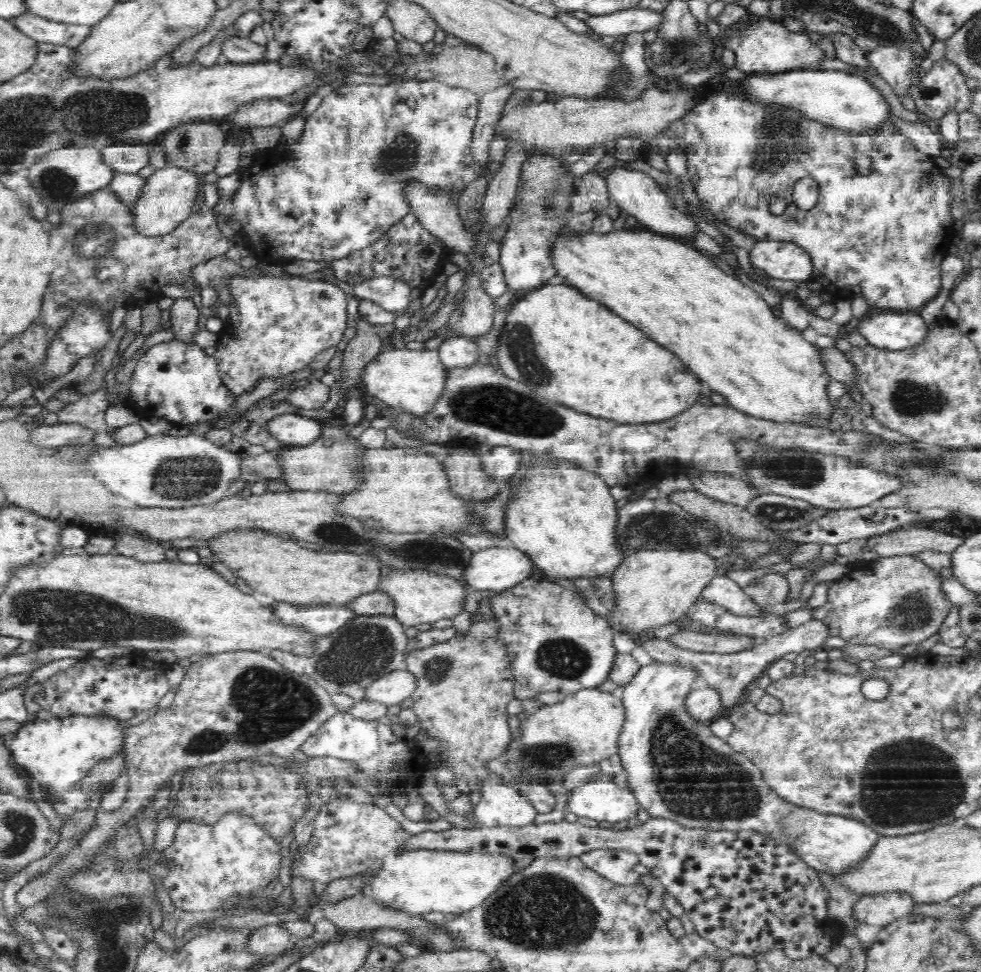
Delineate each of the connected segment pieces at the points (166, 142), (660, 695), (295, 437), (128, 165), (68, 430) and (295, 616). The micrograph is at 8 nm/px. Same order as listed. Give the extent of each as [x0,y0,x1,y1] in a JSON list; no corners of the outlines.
[[162,119,226,175],[619,660,882,879],[268,412,325,447],[103,142,151,174],[32,421,98,447],[274,601,359,639]]

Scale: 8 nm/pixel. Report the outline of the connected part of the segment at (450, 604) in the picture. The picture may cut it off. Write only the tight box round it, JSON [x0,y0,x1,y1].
[380,572,471,627]

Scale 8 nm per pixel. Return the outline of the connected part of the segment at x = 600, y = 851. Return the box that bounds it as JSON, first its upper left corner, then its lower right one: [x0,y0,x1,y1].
[580,847,640,883]

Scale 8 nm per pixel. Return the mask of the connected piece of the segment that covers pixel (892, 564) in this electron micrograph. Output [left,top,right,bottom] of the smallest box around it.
[810,554,953,651]

